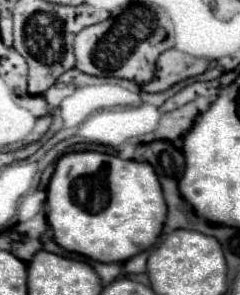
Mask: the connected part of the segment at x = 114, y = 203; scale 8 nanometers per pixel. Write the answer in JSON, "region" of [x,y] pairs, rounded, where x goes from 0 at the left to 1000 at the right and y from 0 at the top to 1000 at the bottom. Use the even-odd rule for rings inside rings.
{"region":[[[408,512],[267,525],[208,600],[192,688],[225,817],[267,851],[417,892],[517,892],[646,834],[696,729],[675,634],[625,553],[517,546]]]}

